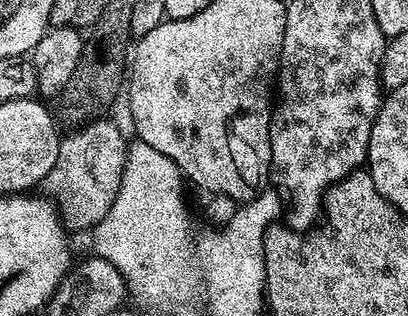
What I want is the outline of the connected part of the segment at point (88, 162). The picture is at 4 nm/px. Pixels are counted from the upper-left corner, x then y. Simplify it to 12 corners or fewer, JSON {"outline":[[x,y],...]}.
{"outline":[[92,120],[59,141],[42,191],[68,229],[109,214],[129,140]]}

